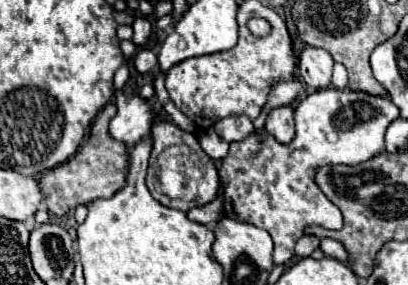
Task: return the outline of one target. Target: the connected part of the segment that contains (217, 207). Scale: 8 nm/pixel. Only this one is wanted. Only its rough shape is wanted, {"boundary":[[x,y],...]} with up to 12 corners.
{"boundary":[[222,195],[190,209],[188,219],[208,225],[222,219]]}

